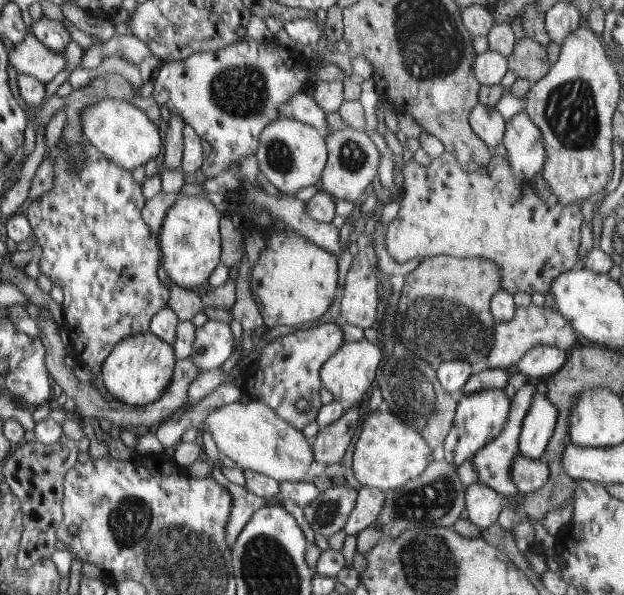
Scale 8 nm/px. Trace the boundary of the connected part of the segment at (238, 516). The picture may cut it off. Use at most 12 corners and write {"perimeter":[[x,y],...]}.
{"perimeter":[[219,468],[210,476],[232,495],[227,543],[232,548],[258,508],[269,505]]}

